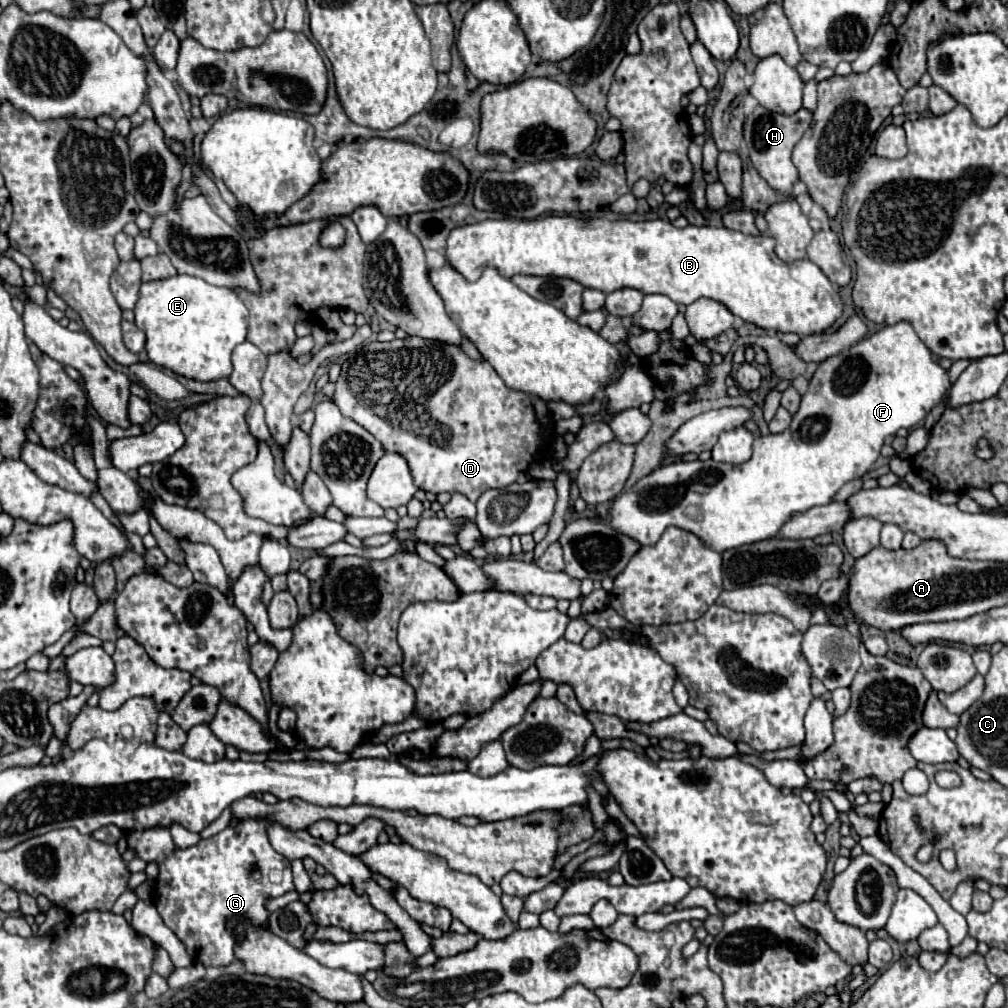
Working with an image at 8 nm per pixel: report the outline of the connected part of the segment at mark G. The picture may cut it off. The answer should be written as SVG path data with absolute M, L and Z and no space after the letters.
M263 818L227 826L223 832L199 840L195 846L175 846L169 828L131 832L129 850L145 862L159 864L155 882L155 908L175 936L185 944L193 962L203 966L229 966L235 960L233 946L245 938L245 924L261 926L269 918L265 902L293 890L289 886L289 860L269 844Z

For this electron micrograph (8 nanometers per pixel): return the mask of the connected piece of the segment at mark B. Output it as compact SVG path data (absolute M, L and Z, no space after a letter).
M549 214L549 216L541 216L535 220L519 220L519 218L503 218L503 220L485 220L485 222L477 222L477 224L469 224L469 226L457 226L447 240L447 262L451 264L451 268L455 268L465 280L475 282L481 272L485 268L495 268L499 270L501 276L511 278L515 274L525 274L525 276L561 276L561 278L571 278L575 282L579 282L585 288L595 288L601 290L605 294L617 290L617 288L637 288L643 294L665 294L669 296L673 302L677 304L691 304L697 298L711 298L721 302L733 316L743 318L745 322L751 322L763 330L775 330L775 332L795 332L799 336L807 336L807 334L819 334L827 328L831 328L835 324L835 320L843 314L843 302L839 296L839 288L823 274L823 270L813 264L811 260L803 258L803 260L795 260L795 262L783 262L777 258L775 254L775 240L771 236L745 236L741 232L729 230L725 226L685 226L685 228L675 228L669 220L647 220L647 222L633 222L633 220L615 220L609 222L605 218L593 218L593 220L577 220L571 216L559 216L559 214Z

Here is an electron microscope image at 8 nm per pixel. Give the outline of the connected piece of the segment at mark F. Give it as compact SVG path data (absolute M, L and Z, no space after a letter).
M907 320L883 326L869 338L853 344L849 352L841 352L819 364L791 426L783 434L755 438L749 462L737 466L715 460L679 460L665 464L649 476L637 480L637 484L613 500L609 508L609 522L641 546L655 544L667 526L693 532L705 546L717 552L773 538L793 514L807 512L819 504L829 504L843 484L867 474L879 458L883 440L893 436L899 428L909 430L921 424L923 418L945 400L949 390L949 370L937 362L933 352L919 340Z

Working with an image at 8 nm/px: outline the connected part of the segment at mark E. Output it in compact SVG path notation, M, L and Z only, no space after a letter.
M177 274L165 280L145 282L139 288L139 300L135 304L135 324L145 332L145 352L151 362L173 370L179 376L209 382L231 376L231 352L237 344L245 342L247 334L247 308L231 288L207 284L197 276Z

